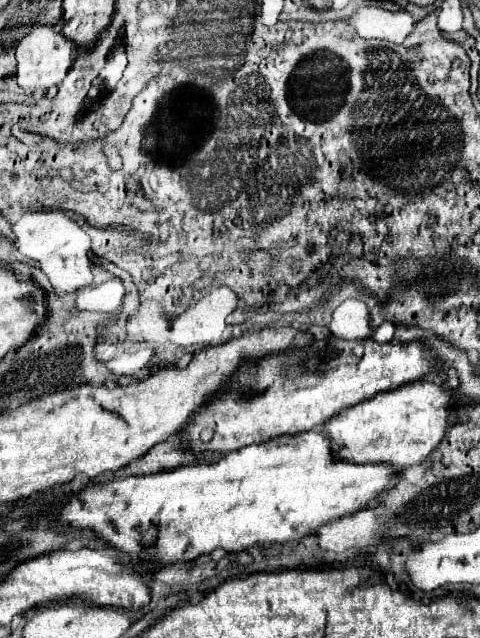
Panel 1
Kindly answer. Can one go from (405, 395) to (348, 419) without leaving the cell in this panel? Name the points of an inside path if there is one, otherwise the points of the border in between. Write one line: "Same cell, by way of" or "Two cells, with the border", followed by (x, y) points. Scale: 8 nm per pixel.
Same cell, by way of (374, 407)

